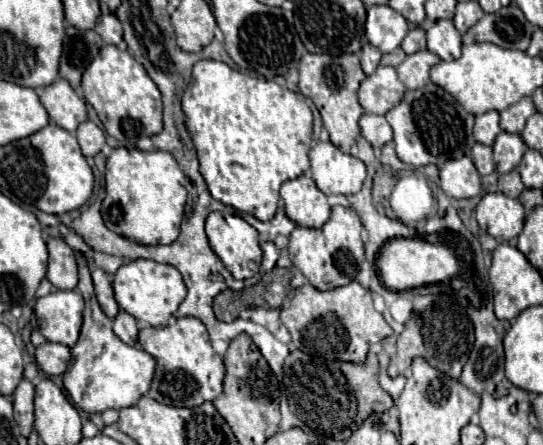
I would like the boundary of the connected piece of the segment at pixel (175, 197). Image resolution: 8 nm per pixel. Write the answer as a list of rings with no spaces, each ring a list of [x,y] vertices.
[[[115,148],[113,154],[107,158],[105,180],[107,180],[107,196],[101,206],[101,216],[109,230],[139,244],[171,244],[173,240],[177,240],[179,226],[185,214],[188,192],[183,186],[185,174],[181,172],[177,160],[169,152],[161,152],[161,150],[143,152],[137,148]]]

